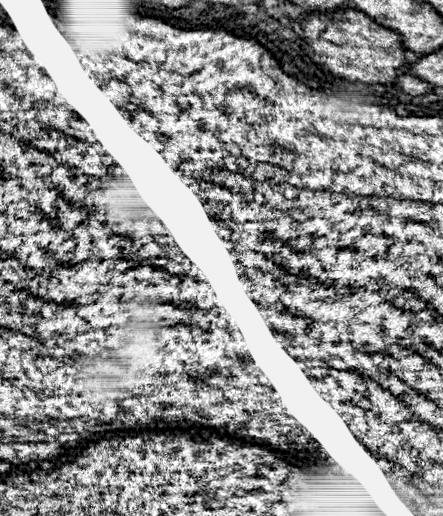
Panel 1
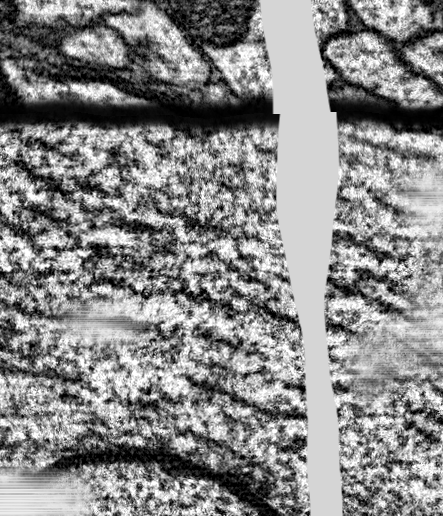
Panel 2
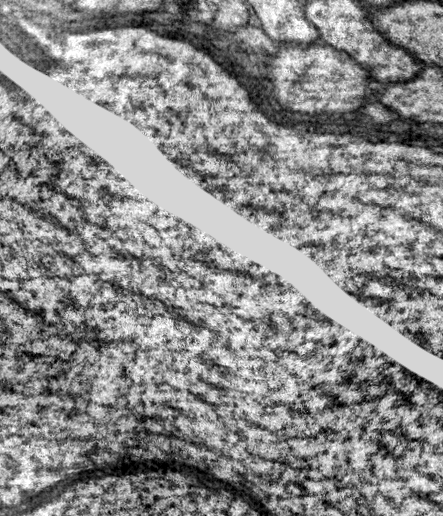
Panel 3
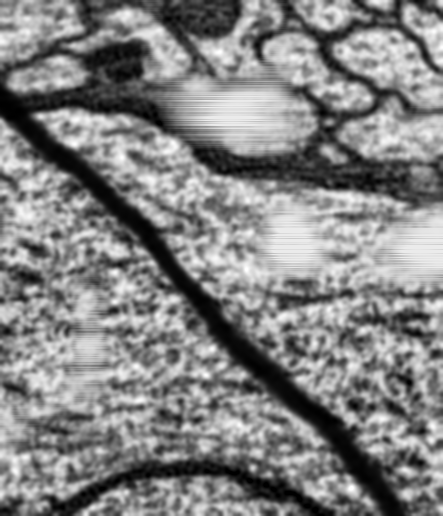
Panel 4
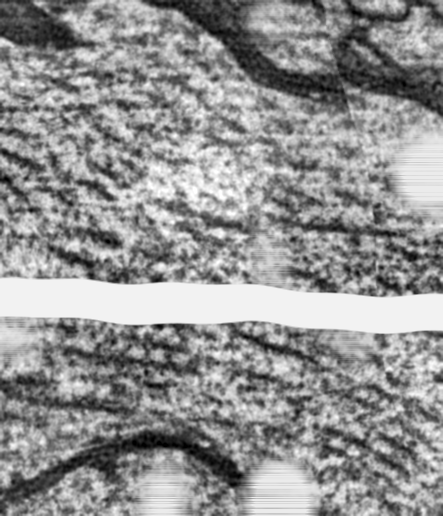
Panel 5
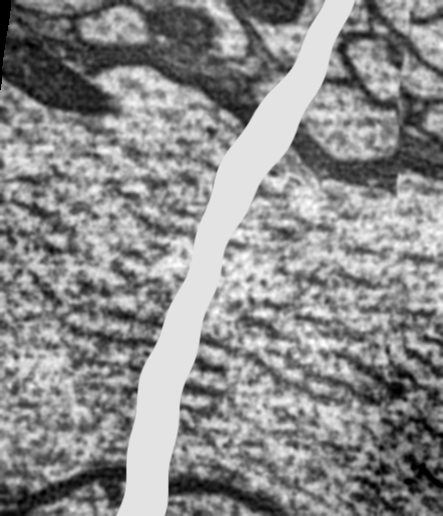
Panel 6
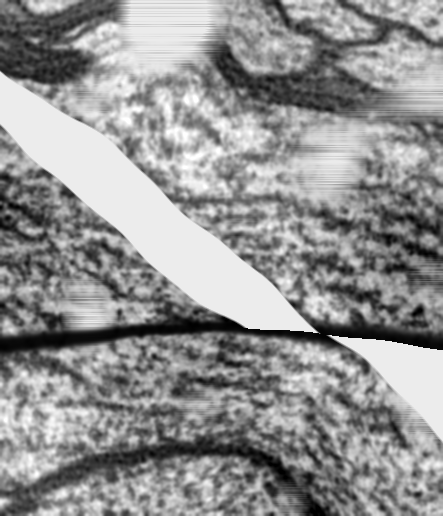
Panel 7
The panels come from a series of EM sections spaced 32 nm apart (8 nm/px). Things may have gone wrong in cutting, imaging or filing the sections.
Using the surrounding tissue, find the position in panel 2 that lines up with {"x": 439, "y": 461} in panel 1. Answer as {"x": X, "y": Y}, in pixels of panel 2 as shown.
{"x": 410, "y": 498}

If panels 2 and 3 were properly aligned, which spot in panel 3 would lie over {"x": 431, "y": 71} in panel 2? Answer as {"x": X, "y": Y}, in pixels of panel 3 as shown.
{"x": 410, "y": 39}

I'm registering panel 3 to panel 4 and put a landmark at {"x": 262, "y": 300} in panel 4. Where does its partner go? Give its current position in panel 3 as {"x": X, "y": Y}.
{"x": 244, "y": 283}

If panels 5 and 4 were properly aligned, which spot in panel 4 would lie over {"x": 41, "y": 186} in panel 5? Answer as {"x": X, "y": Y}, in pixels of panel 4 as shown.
{"x": 74, "y": 280}

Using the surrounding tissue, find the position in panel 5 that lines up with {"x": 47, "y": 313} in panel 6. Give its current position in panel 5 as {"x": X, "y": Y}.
{"x": 34, "y": 233}

